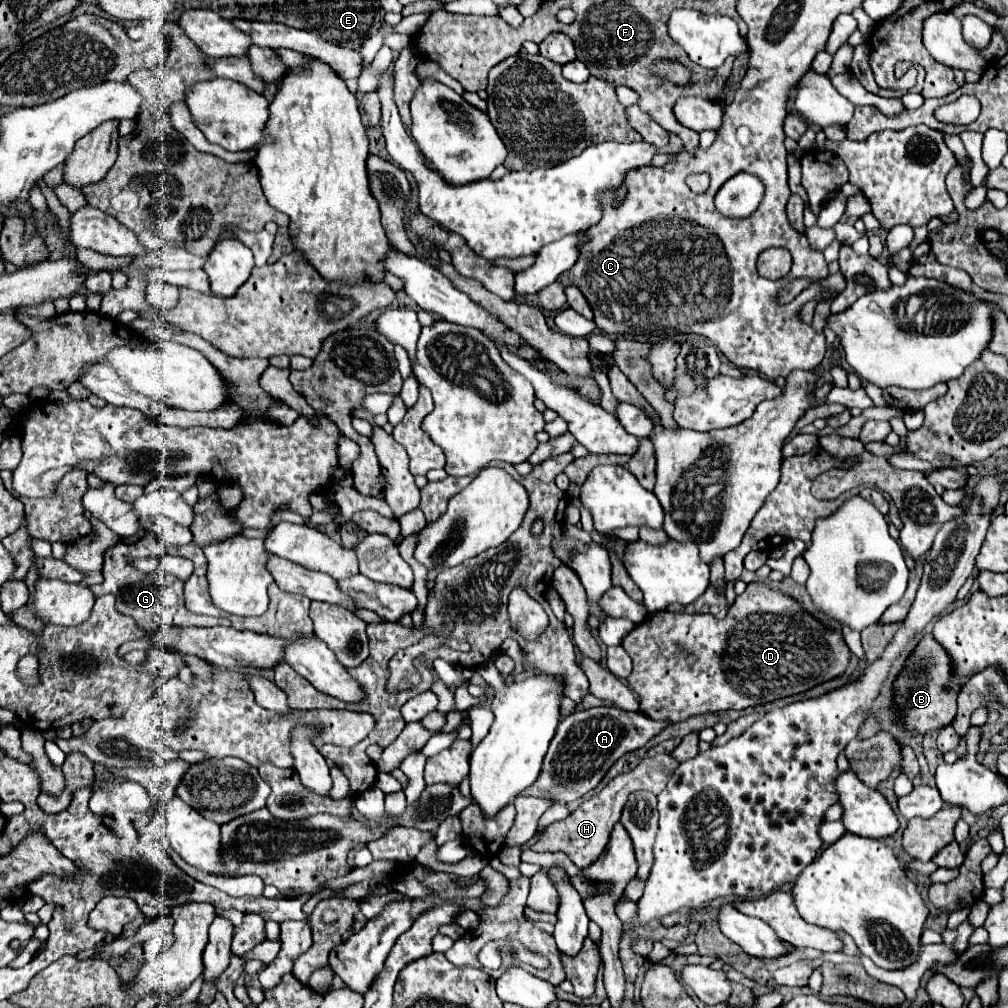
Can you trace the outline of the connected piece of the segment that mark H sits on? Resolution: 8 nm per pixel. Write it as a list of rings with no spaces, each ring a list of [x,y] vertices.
[[[669,755],[645,757],[633,771],[617,775],[615,779],[609,781],[609,785],[605,789],[601,789],[591,799],[583,801],[567,819],[549,825],[545,829],[545,833],[539,837],[539,841],[531,849],[533,851],[563,851],[577,865],[579,871],[587,869],[603,853],[603,849],[605,849],[605,845],[609,841],[609,835],[611,835],[615,823],[621,817],[621,811],[623,811],[623,805],[627,803],[629,793],[639,791],[639,789],[651,791],[655,795],[661,793],[675,769],[677,769],[677,761],[671,759]]]

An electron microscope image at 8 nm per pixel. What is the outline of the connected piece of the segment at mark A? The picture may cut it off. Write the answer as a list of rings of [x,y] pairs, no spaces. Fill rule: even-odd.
[[[595,707],[575,711],[561,721],[561,729],[557,729],[545,755],[541,775],[521,795],[541,797],[553,803],[575,801],[593,791],[619,757],[643,747],[667,725],[669,723],[665,721],[651,721],[643,713],[627,713],[619,707]]]

